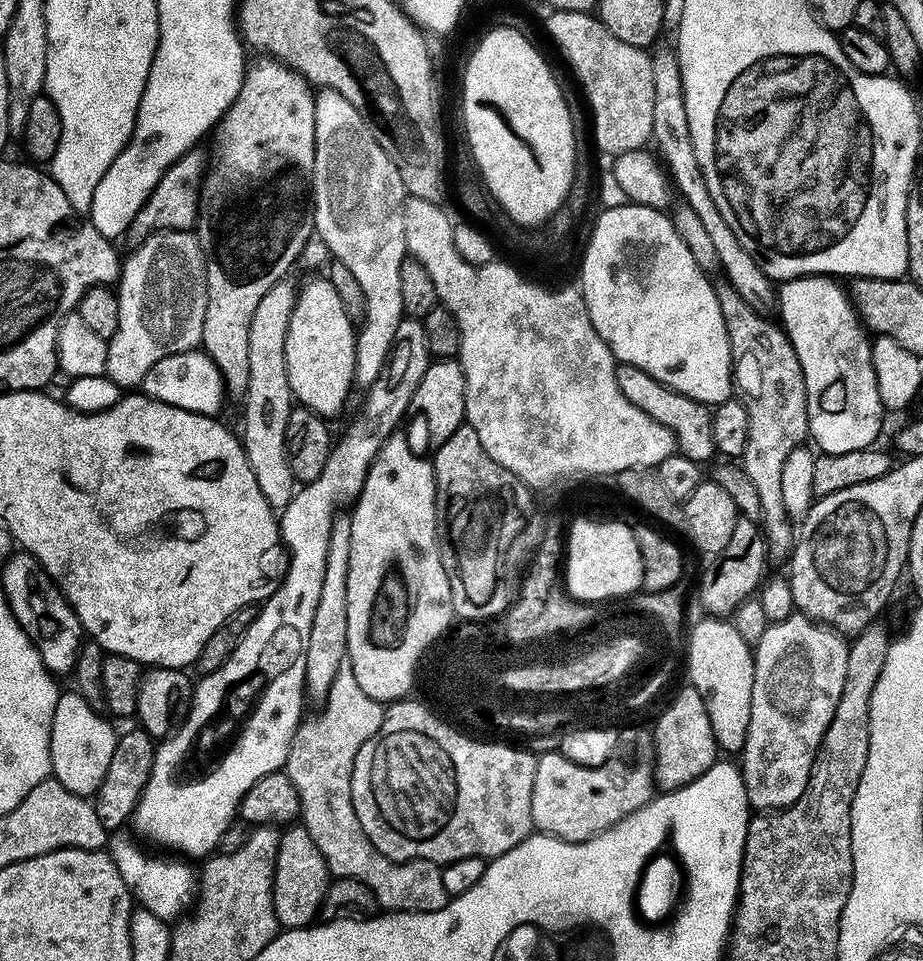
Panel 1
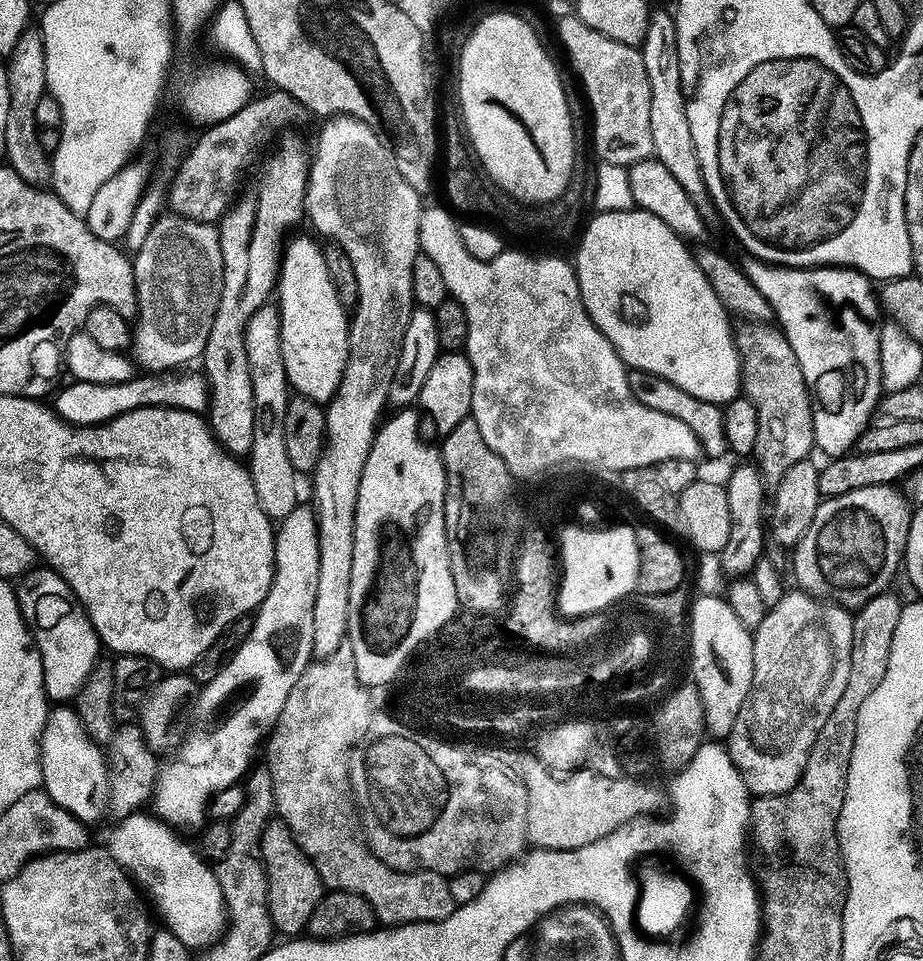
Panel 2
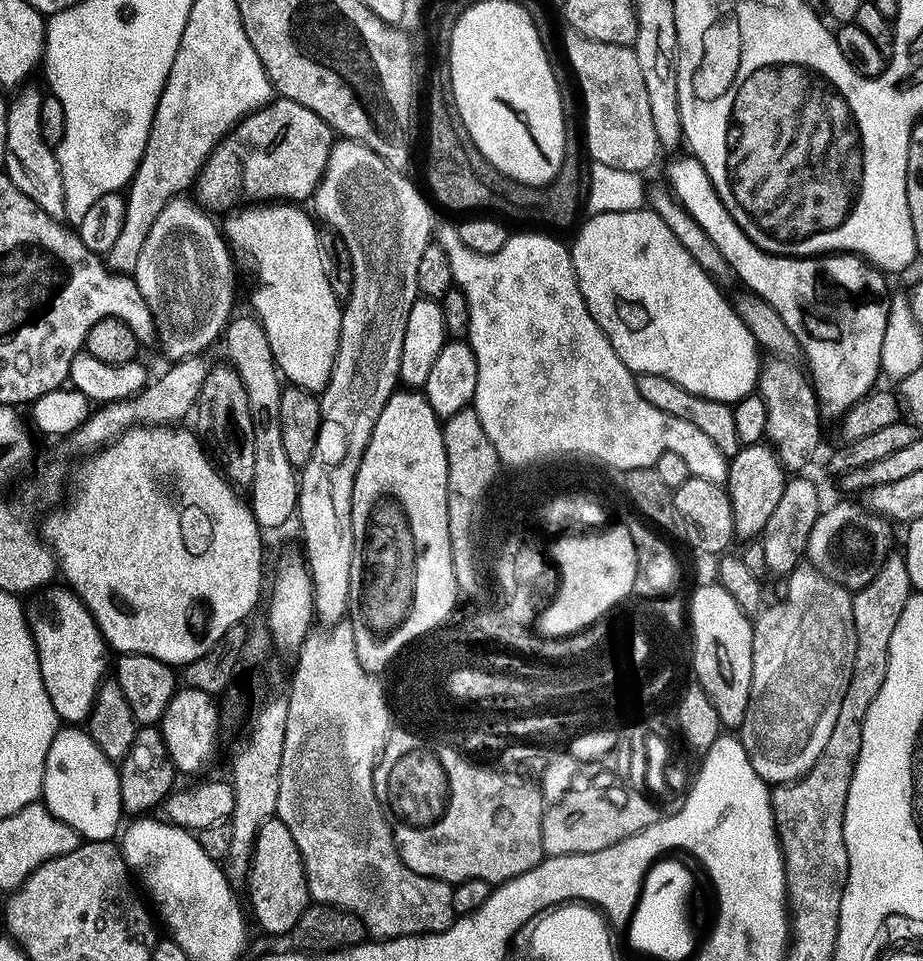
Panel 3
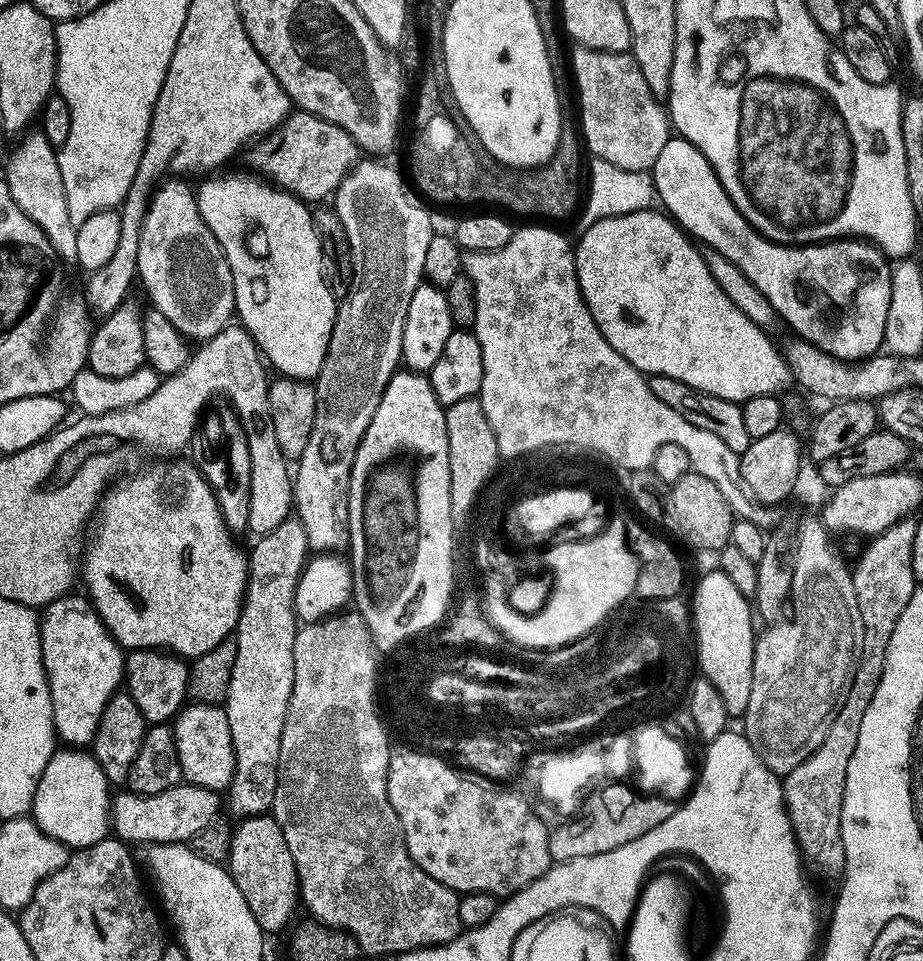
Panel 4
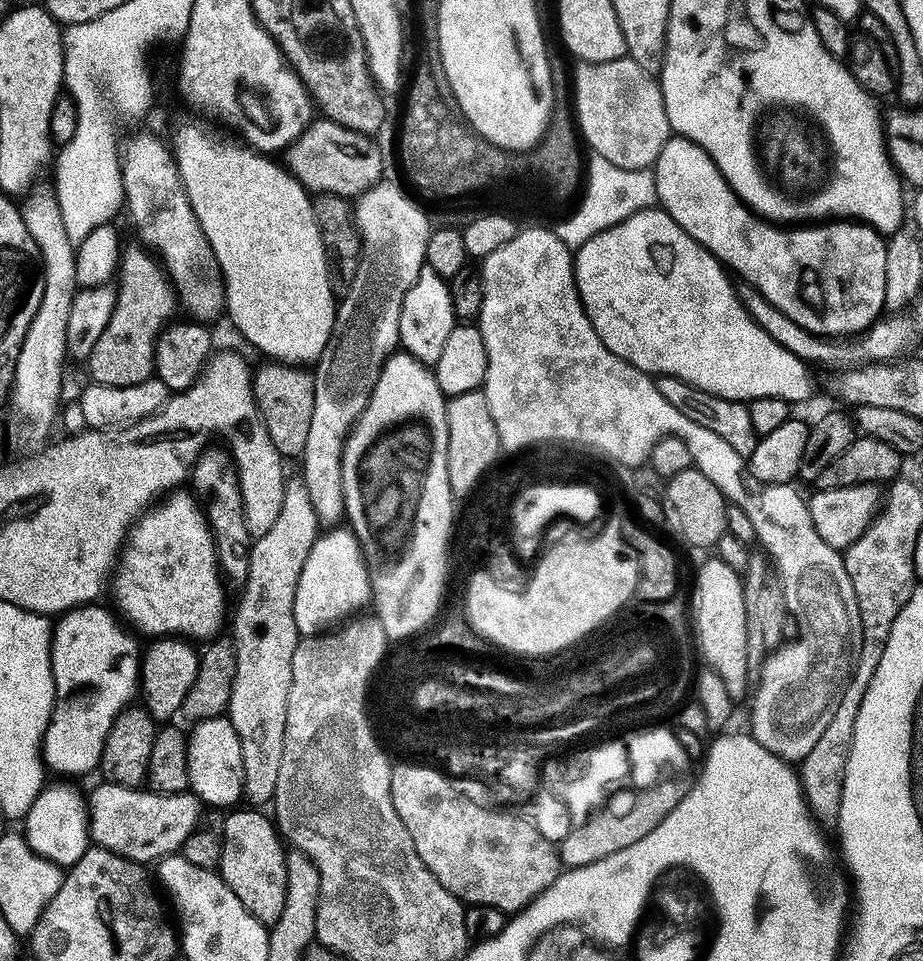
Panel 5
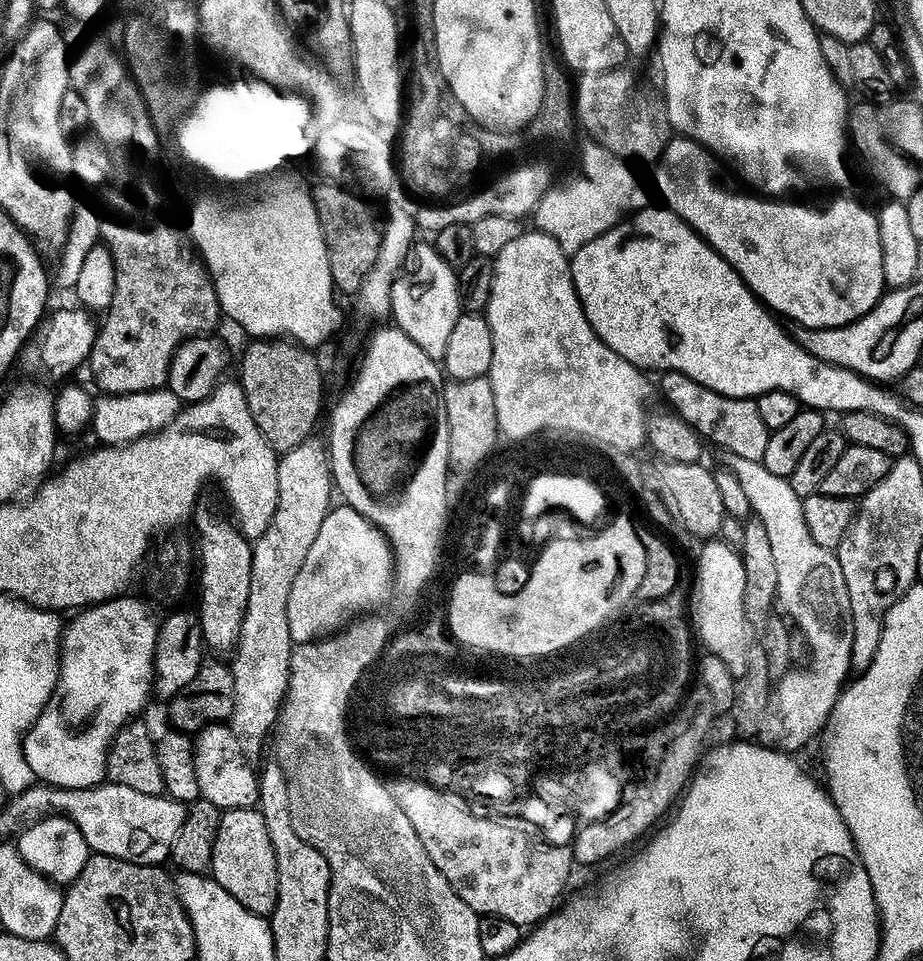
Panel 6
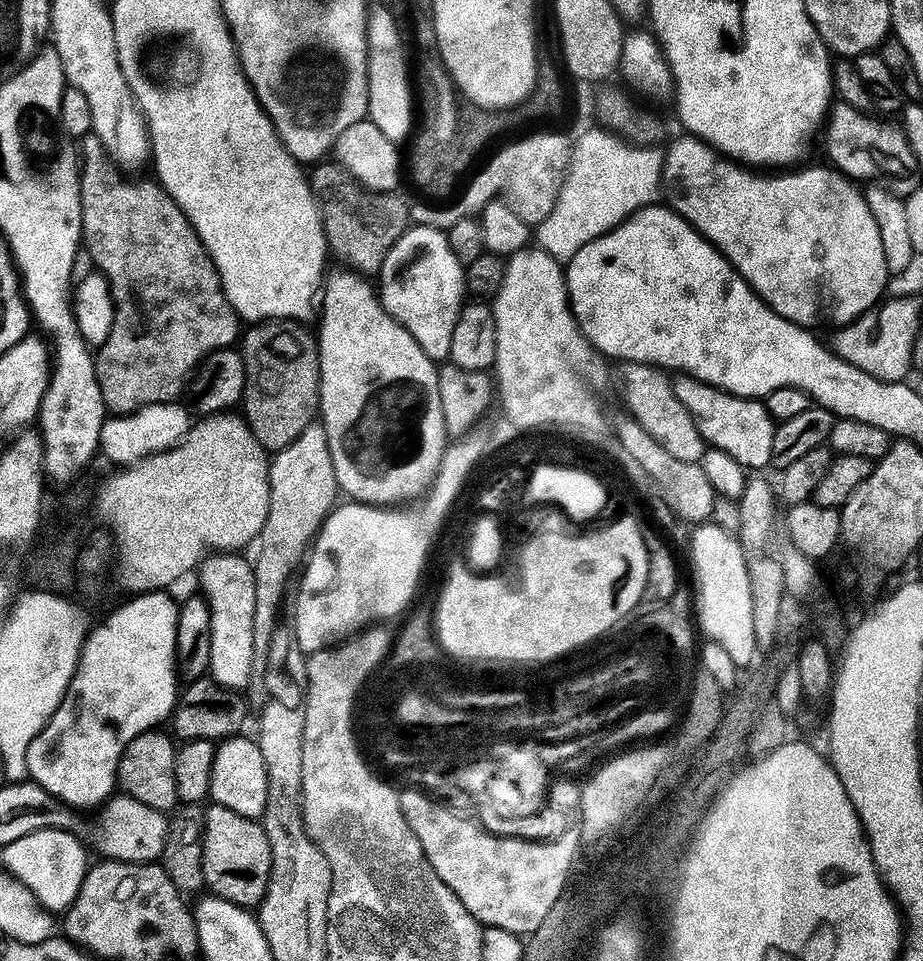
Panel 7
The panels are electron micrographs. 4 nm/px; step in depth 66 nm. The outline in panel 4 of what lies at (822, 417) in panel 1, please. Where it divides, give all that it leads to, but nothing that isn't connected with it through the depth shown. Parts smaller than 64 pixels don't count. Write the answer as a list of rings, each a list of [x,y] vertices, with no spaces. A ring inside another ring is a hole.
[[[676,134],[666,142],[666,146],[660,151],[658,160],[654,162],[650,169],[652,185],[656,187],[656,195],[659,203],[662,205],[663,211],[671,216],[693,241],[699,242],[704,248],[713,248],[718,254],[722,254],[723,258],[729,259],[757,287],[758,290],[769,300],[770,305],[777,312],[779,319],[784,324],[788,323],[793,333],[801,336],[803,340],[808,340],[814,346],[818,346],[830,356],[835,356],[837,360],[845,362],[863,362],[869,356],[877,355],[881,351],[882,345],[885,343],[886,337],[886,314],[890,310],[890,290],[892,289],[892,264],[889,257],[885,256],[875,244],[870,244],[866,240],[859,238],[841,238],[839,240],[825,240],[822,244],[775,244],[774,241],[766,239],[762,234],[758,234],[758,230],[754,230],[750,226],[750,222],[746,222],[746,218],[742,218],[742,214],[734,206],[734,202],[730,202],[730,198],[726,194],[726,190],[722,186],[722,182],[718,178],[718,174],[710,166],[710,162],[706,158],[706,154],[702,154],[702,150],[698,146],[694,146],[690,141],[684,139],[683,136]]]

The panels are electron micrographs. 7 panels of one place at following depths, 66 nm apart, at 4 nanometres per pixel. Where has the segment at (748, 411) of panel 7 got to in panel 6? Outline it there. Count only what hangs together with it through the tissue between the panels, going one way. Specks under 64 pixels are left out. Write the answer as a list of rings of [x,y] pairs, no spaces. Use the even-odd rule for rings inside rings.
[[[661,372],[658,379],[660,379],[660,392],[668,403],[665,405],[677,416],[681,416],[707,443],[709,440],[710,443],[725,448],[728,456],[763,461],[770,431],[758,414],[755,399],[718,394],[702,386],[702,382],[686,378],[686,374],[681,372]]]

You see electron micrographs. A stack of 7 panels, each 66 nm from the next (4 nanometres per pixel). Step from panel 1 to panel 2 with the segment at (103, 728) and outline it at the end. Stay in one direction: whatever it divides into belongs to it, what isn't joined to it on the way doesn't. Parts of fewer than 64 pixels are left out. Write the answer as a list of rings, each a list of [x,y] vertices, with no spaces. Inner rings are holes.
[[[56,706],[51,709],[48,725],[44,728],[44,739],[40,744],[40,761],[44,767],[44,778],[42,781],[43,791],[54,798],[60,806],[70,814],[74,814],[85,824],[95,825],[95,820],[100,820],[109,811],[108,793],[110,791],[110,764],[100,753],[101,745],[93,739],[88,729],[80,720],[79,711],[72,706]]]

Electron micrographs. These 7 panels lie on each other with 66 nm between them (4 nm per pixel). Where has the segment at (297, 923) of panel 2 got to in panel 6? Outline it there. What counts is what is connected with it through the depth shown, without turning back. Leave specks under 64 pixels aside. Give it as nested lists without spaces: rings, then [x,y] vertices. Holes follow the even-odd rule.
[[[259,807],[225,808],[221,811],[210,875],[222,890],[226,890],[226,894],[242,902],[246,910],[265,918],[271,917],[278,902],[278,862]]]

